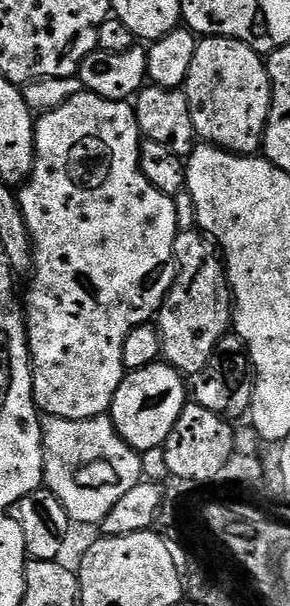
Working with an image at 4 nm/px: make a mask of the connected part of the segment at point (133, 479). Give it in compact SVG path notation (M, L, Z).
M44 417L43 480L61 500L72 523L102 524L113 512L113 504L144 477L140 451L125 442L115 431L110 417L89 420L61 420Z

